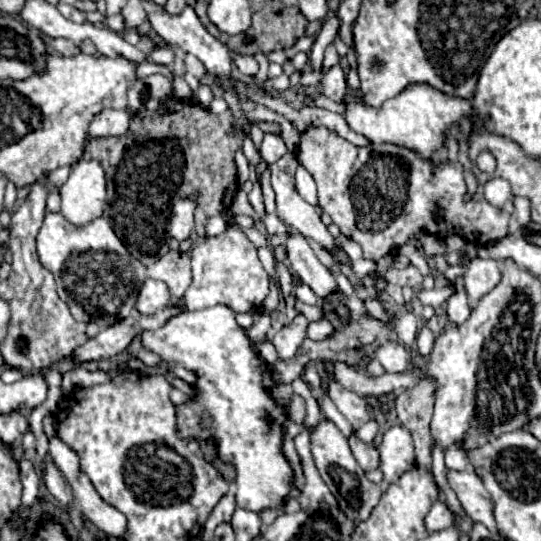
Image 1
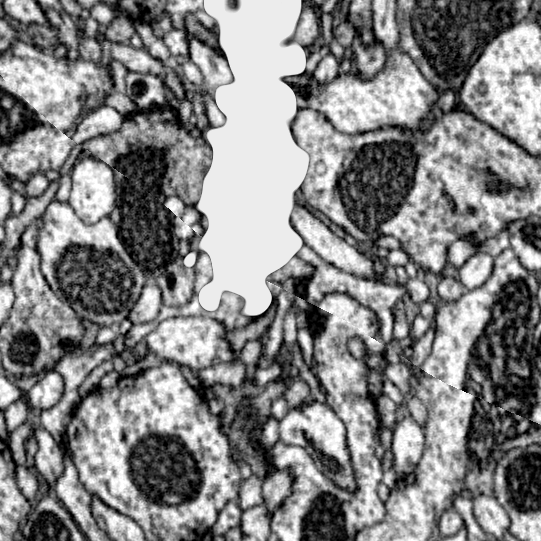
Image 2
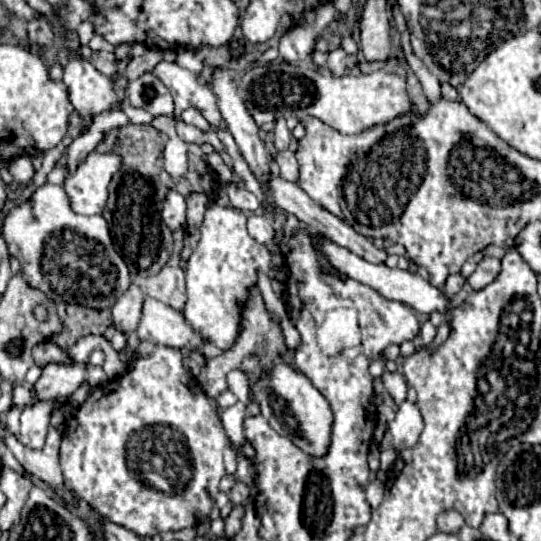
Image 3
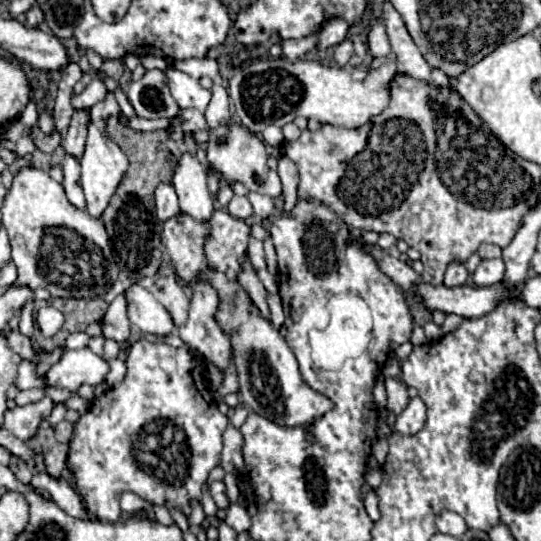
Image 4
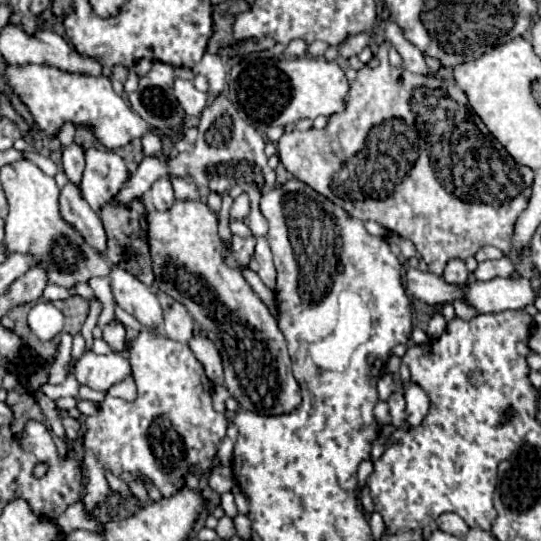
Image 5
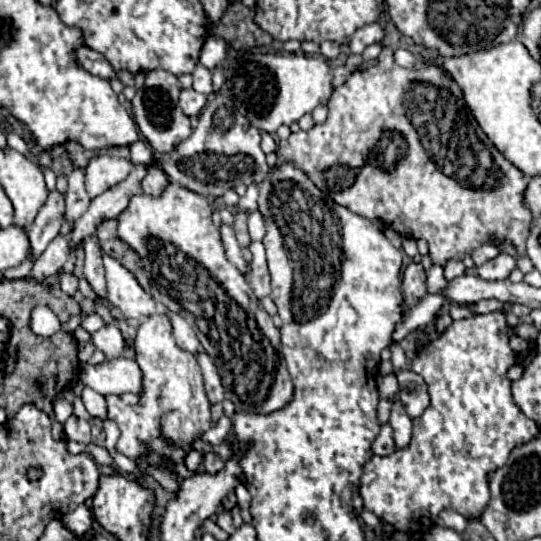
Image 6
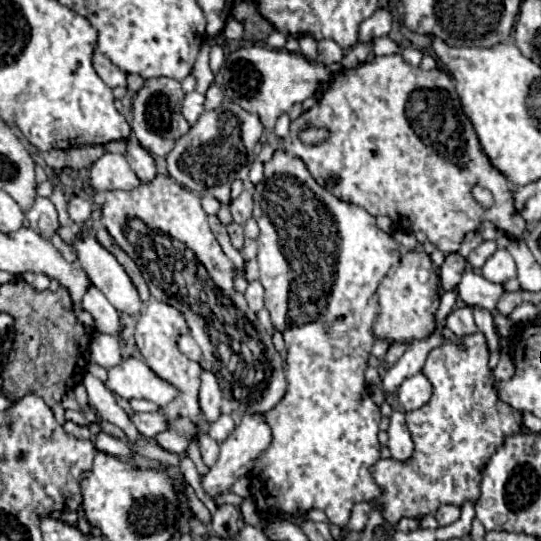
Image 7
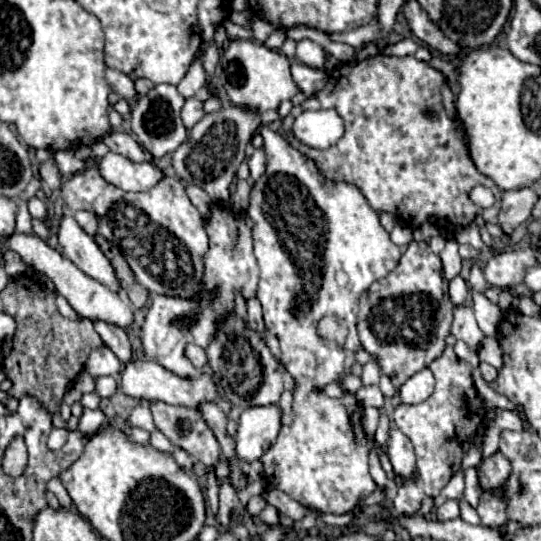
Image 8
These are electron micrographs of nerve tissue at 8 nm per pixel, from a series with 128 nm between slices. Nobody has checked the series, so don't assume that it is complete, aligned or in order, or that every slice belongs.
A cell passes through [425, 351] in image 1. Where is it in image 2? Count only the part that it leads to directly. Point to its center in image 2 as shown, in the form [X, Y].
[419, 328]

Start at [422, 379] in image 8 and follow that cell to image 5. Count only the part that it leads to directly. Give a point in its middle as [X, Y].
[418, 403]

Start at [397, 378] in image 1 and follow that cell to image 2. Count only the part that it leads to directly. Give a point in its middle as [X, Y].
[421, 350]

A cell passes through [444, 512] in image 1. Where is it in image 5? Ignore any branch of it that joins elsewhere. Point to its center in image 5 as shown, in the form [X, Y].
[450, 523]

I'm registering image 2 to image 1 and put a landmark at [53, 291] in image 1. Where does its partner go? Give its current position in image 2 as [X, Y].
[60, 295]

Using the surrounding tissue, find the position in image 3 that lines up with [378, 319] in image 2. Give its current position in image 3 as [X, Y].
[385, 323]

